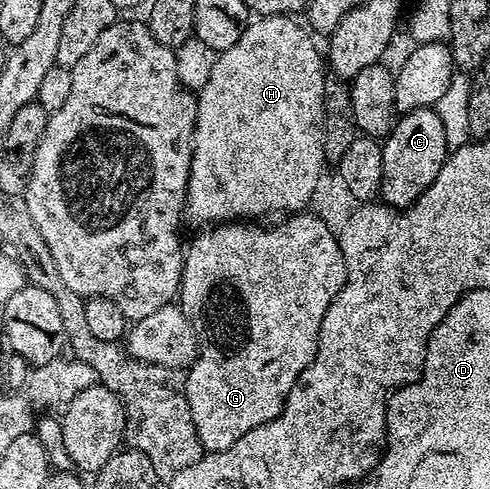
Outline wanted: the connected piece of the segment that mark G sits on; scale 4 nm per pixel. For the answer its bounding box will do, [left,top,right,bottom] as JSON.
[178,210,346,453]

